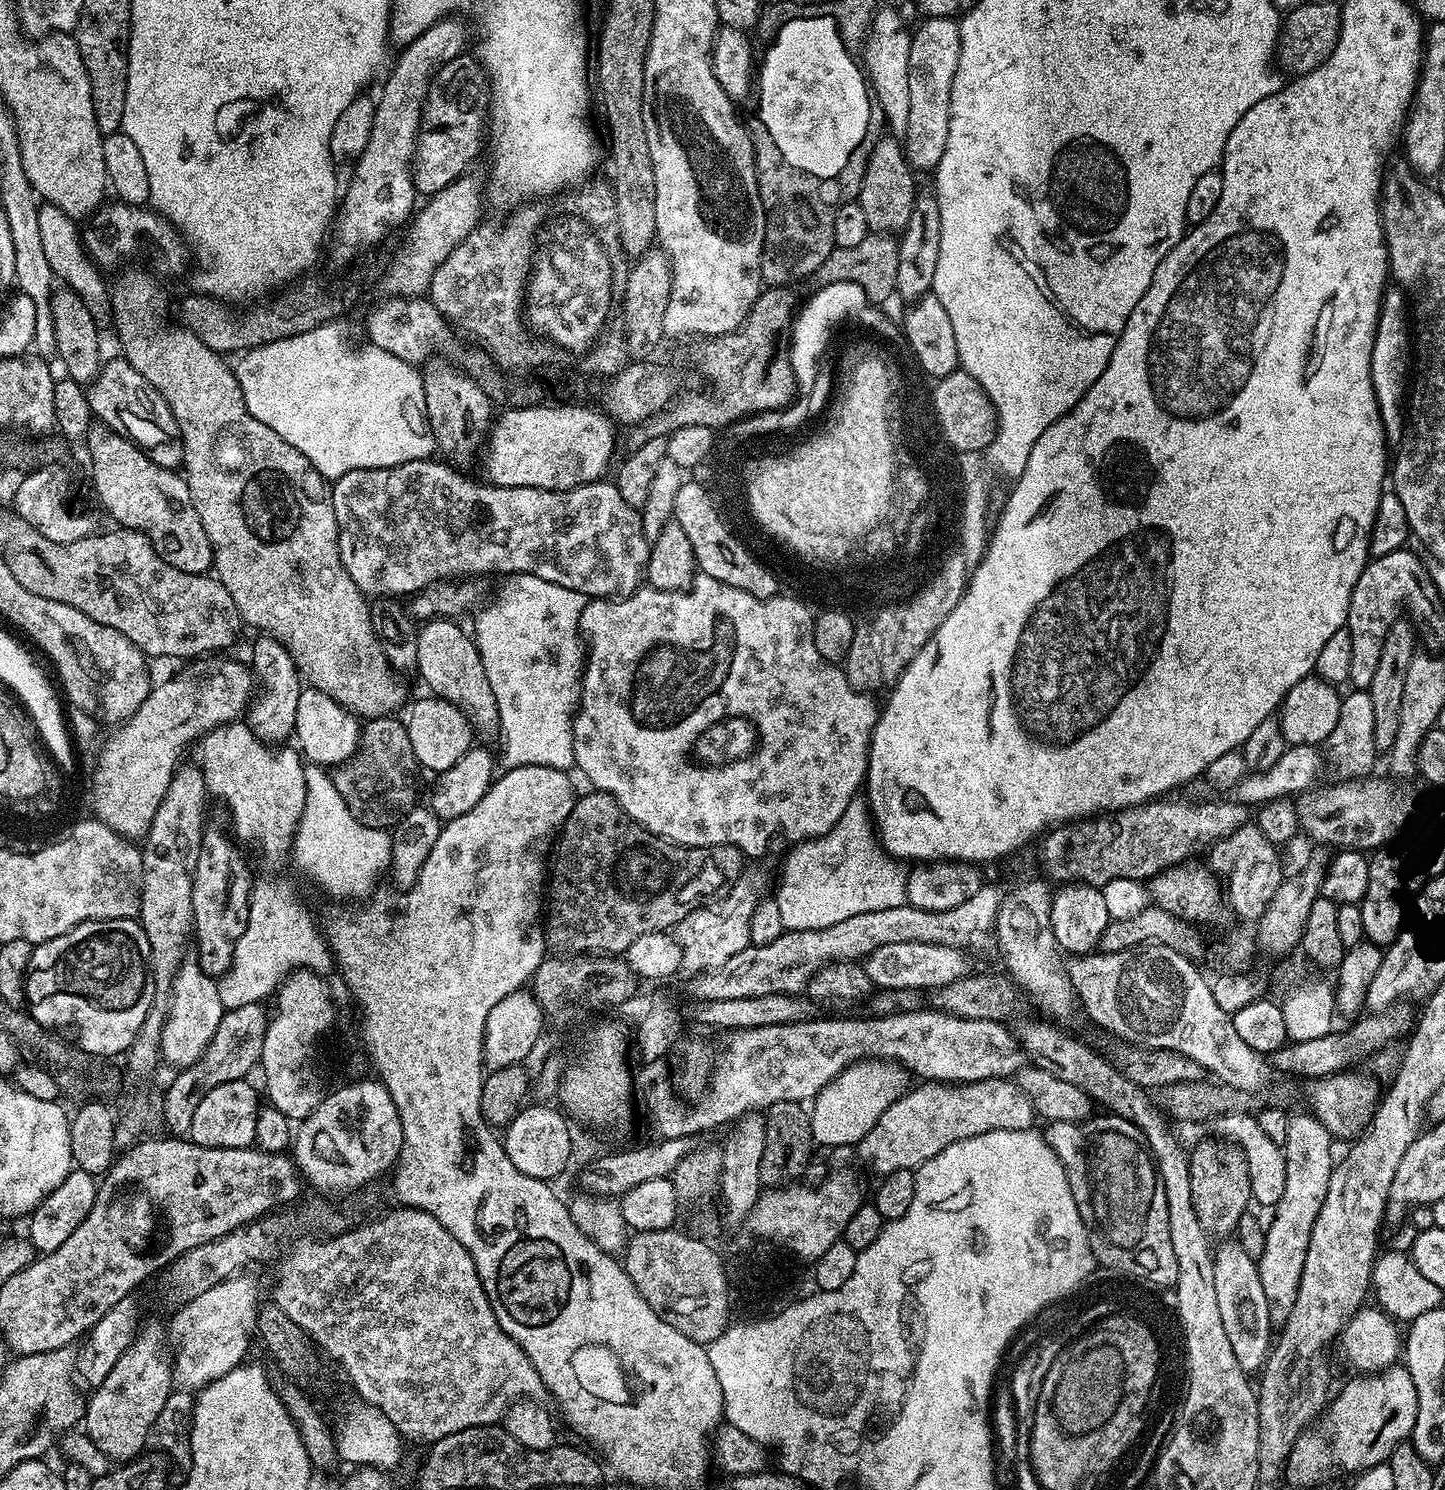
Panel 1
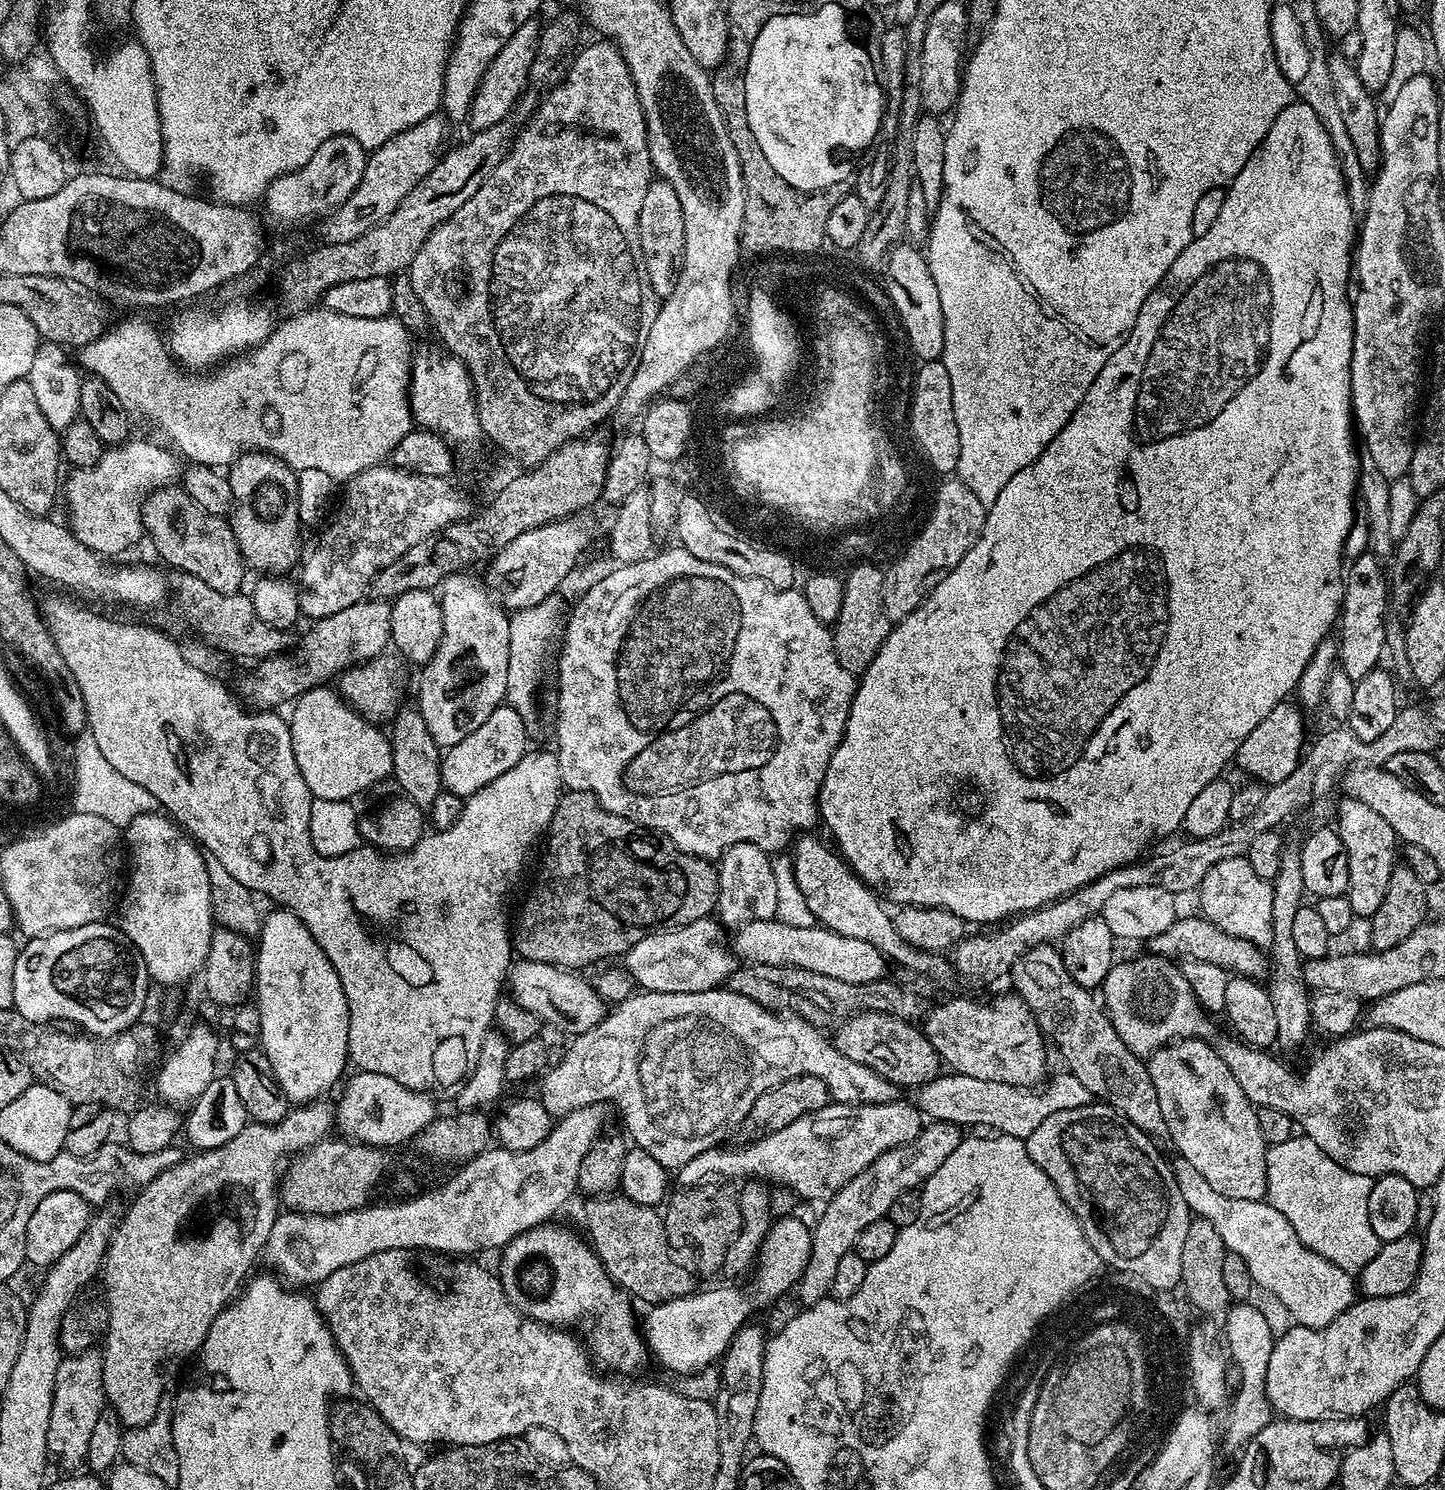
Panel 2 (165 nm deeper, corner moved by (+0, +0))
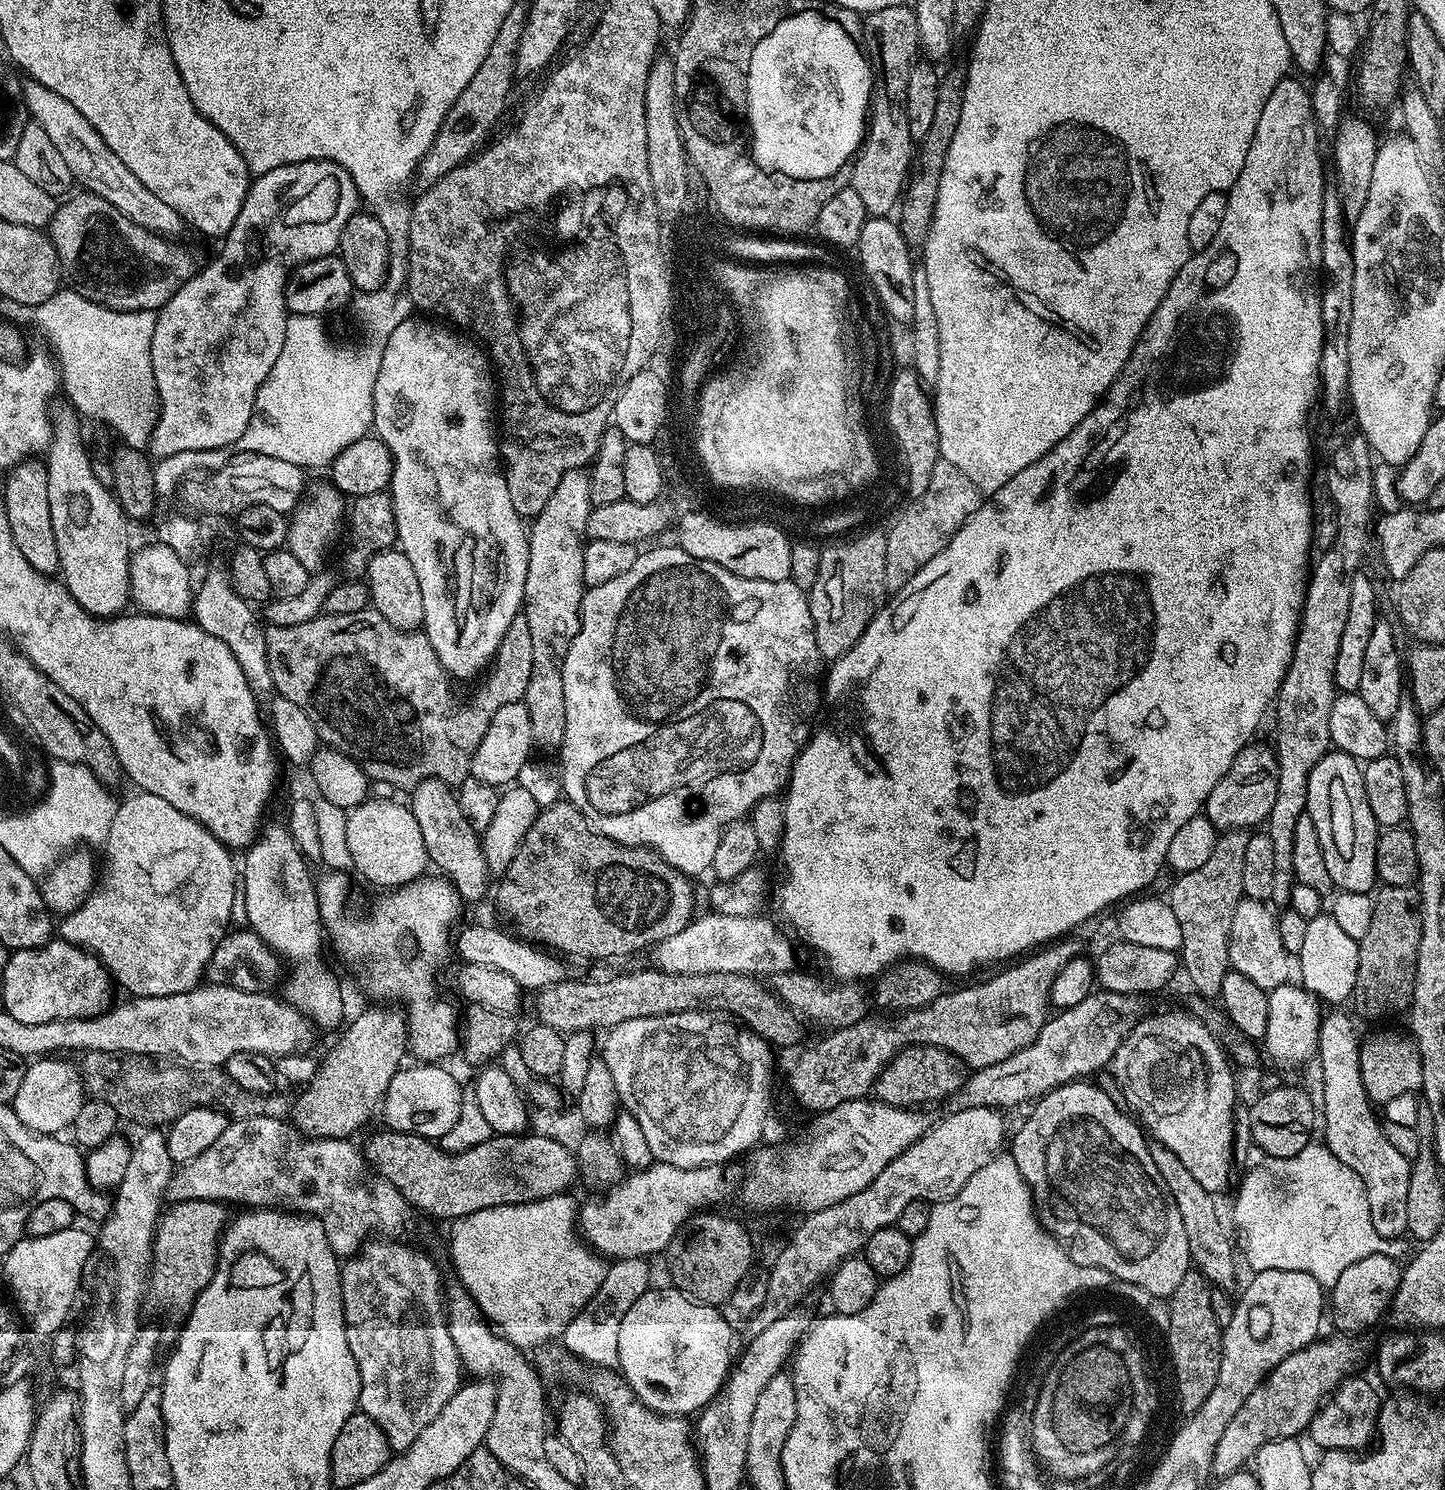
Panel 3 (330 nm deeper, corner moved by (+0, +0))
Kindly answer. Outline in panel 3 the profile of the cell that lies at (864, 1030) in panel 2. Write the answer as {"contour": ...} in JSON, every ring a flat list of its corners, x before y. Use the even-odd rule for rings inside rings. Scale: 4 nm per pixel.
{"contour":[[914,1044,904,1048,884,1067,874,1085,875,1099,899,1108,919,1109,932,1106,935,1100,947,1101,949,1096,964,1085,966,1066,954,1054,929,1044]]}

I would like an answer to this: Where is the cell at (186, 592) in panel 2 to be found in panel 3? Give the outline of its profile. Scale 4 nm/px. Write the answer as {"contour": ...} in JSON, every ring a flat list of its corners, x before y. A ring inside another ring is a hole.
{"contour":[[359,608,354,614,334,614,333,616,321,614,314,617,313,620,298,622,296,626,276,626,271,625,266,631,266,654,268,655,268,665,272,675,272,686,277,696,290,698,290,702,295,702,300,709,306,710,316,727,316,735,329,749,349,756,354,763,359,766,368,776,369,781,390,782,393,789,411,790,417,788,424,780,441,780,447,784,458,786,464,781,472,770,472,759,478,750,478,742,486,735,486,730,490,726,490,721,494,719,494,714,502,710,510,702,521,702,526,694,526,686,530,686,530,666,534,664,534,645,530,639,530,622,526,622,523,614,515,616,512,619,512,625,508,632,502,638,500,648,496,651,496,657,493,658,490,667,483,673,480,685,473,690,469,696,463,696,460,692,455,692,448,683,450,677,442,662,438,662,438,654,434,654,434,646,430,646,428,637,423,631,413,630,407,632,394,622,388,622,378,614,375,608]]}

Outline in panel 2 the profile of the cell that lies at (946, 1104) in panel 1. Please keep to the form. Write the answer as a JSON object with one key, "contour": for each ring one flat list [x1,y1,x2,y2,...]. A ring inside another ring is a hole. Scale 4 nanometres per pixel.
{"contour":[[941,1120,928,1122,921,1127,920,1132,909,1144,898,1146,894,1150,886,1150,862,1174,850,1178,838,1194,831,1196,823,1205,824,1213,817,1218,811,1229,812,1245,810,1246,809,1261,806,1262,805,1272,794,1289,794,1296,801,1300,800,1304,807,1306,825,1299,832,1291,834,1273,838,1270,838,1262,848,1252,855,1249,858,1234,870,1226,870,1222,878,1222,887,1217,890,1206,900,1194,916,1190,924,1181,950,1158,950,1154,962,1139,962,1128,958,1124,947,1124]]}

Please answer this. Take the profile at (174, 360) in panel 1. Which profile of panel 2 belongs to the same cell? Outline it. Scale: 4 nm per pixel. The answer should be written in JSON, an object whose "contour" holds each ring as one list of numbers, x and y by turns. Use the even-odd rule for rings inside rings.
{"contour":[[247,450,231,463,226,475,233,502,230,523,244,564,256,574,288,574,302,560,297,473,269,452]]}

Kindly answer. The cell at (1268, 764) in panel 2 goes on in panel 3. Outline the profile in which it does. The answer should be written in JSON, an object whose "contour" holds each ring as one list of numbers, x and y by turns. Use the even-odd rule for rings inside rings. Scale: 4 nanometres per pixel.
{"contour":[[1253,742,1240,751,1238,758,1234,758,1230,770,1222,774,1218,786,1210,790,1202,812,1220,832,1228,832,1232,828,1252,830,1267,821,1274,806,1274,798,1278,798,1276,753,1269,745,1267,748,1264,744]]}

